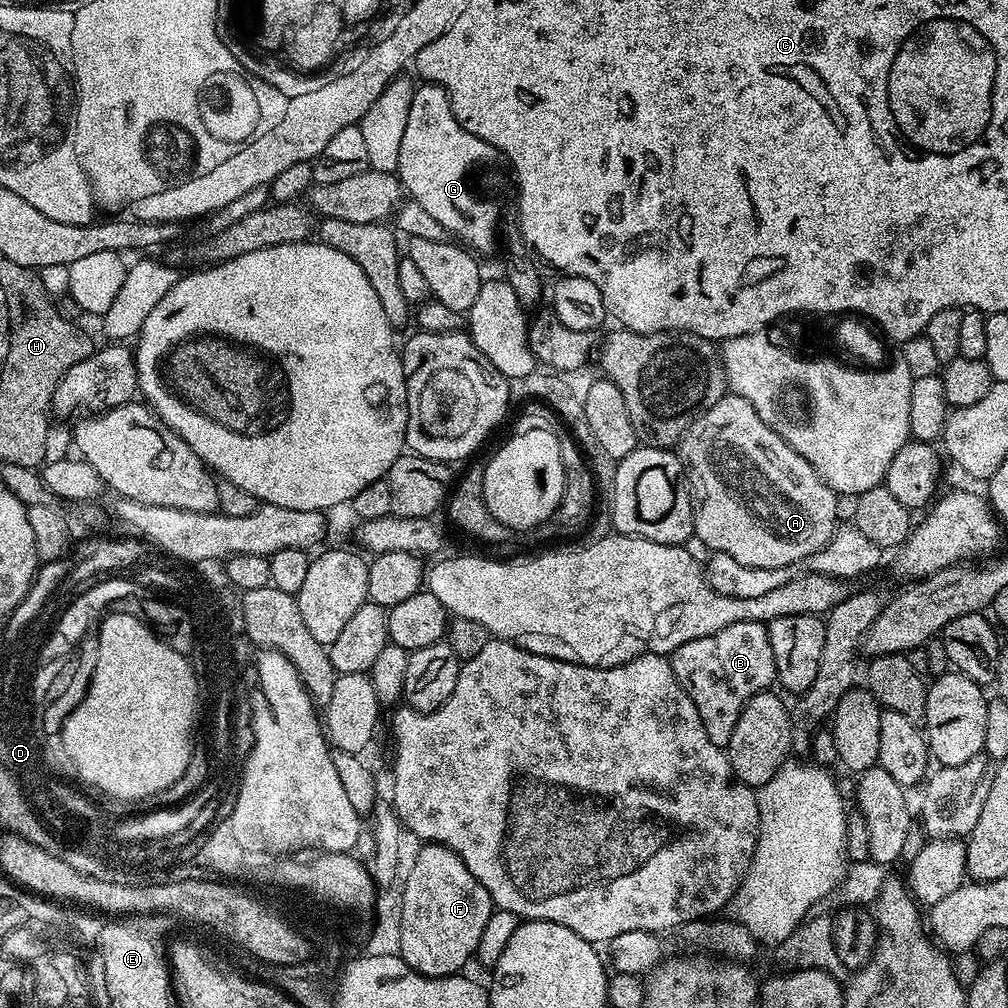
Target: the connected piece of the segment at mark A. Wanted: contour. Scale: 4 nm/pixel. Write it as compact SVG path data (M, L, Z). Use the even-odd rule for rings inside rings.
M725 394L721 400L714 402L714 406L710 406L710 410L702 413L688 427L686 434L680 439L678 455L680 463L684 466L684 475L688 481L688 493L692 499L692 531L698 538L702 538L702 542L706 542L706 546L712 552L730 554L730 558L734 558L734 562L742 562L742 566L781 568L791 564L799 565L806 557L813 556L818 550L825 548L832 535L836 533L838 493L821 478L814 470L814 466L810 466L810 462L806 462L806 458L802 458L802 454L795 452L775 430L766 426L766 422L762 422L762 418L758 418L754 406L750 406L750 402L746 402L746 398L735 394Z

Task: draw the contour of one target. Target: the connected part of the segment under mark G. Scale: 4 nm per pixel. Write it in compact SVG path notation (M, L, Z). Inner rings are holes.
M424 82L413 87L410 115L406 118L406 130L402 134L395 171L400 178L400 187L414 202L418 202L418 206L425 208L433 218L438 218L449 233L457 232L461 236L459 239L476 254L488 252L498 244L498 229L501 227L500 180L492 173L496 168L496 159L498 153L493 144L462 130L442 86Z

